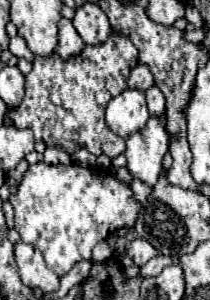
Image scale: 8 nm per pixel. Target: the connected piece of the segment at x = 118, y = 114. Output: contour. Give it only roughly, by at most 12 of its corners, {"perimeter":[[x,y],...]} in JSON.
{"perimeter":[[130,87],[110,99],[106,125],[124,139],[150,113],[144,91]]}

